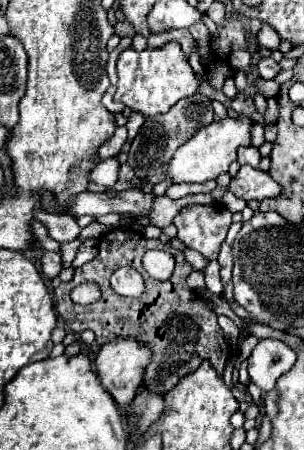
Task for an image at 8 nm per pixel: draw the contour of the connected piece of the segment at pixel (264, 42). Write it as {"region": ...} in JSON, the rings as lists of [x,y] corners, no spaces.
{"region":[[[263,24],[261,26],[261,30],[259,30],[259,34],[257,34],[257,40],[259,40],[259,44],[263,46],[263,48],[269,48],[269,50],[277,50],[277,46],[279,46],[279,36],[277,36],[277,32],[273,32],[273,28],[269,28],[267,24]]]}

